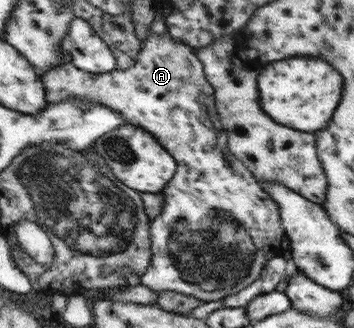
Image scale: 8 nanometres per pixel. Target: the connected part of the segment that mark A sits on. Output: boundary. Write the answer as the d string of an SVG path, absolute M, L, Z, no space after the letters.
M148 32L136 63L127 70L88 73L70 61L42 73L42 79L49 104L82 98L82 101L106 105L108 109L118 111L128 124L150 132L174 158L177 165L175 172L159 193L162 198L161 212L149 224L152 259L146 273L140 276L140 284L155 292L176 292L202 302L216 301L252 284L271 257L282 256L280 241L284 229L280 210L253 177L252 171L229 152L226 132L213 101L213 86L206 79L204 66L190 46L172 41L168 34Z

